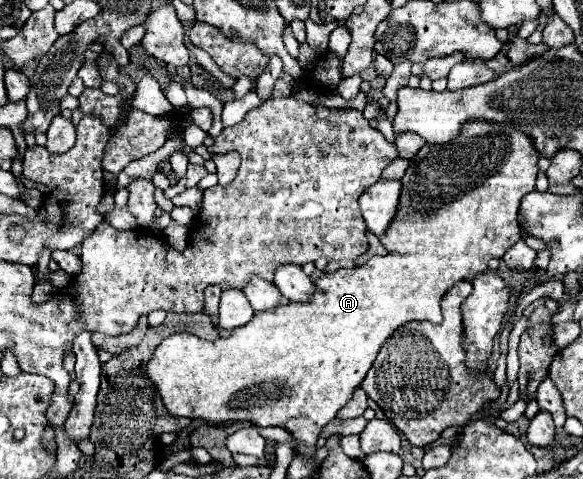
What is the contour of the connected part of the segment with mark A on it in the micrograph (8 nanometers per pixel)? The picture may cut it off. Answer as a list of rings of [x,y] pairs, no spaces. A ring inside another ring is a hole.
[[[470,121],[466,127],[462,127],[462,133],[454,139],[448,141],[446,145],[426,145],[420,149],[420,153],[416,155],[418,159],[410,161],[406,175],[402,177],[402,195],[400,195],[400,207],[396,211],[396,217],[392,221],[392,225],[388,227],[388,231],[384,233],[384,237],[380,237],[382,245],[388,249],[388,253],[384,257],[374,255],[368,259],[366,265],[362,267],[354,267],[354,269],[338,269],[334,273],[326,273],[316,281],[316,293],[312,303],[288,303],[284,307],[278,307],[274,311],[264,311],[264,313],[256,313],[252,317],[252,321],[248,321],[246,325],[234,329],[234,333],[230,337],[218,337],[216,341],[206,341],[200,339],[196,335],[190,333],[174,333],[168,339],[164,339],[160,343],[160,347],[156,349],[152,361],[148,363],[148,377],[152,379],[152,383],[158,387],[158,393],[162,395],[162,401],[166,405],[166,409],[174,415],[174,417],[188,417],[188,419],[204,419],[206,423],[212,425],[222,425],[222,423],[236,423],[236,421],[252,421],[256,427],[282,427],[286,429],[296,441],[298,441],[298,455],[312,459],[316,453],[316,441],[320,437],[320,431],[324,429],[324,425],[328,421],[332,421],[336,417],[336,413],[350,401],[352,393],[356,387],[360,387],[362,379],[366,377],[368,369],[372,367],[382,343],[404,323],[408,321],[432,321],[432,323],[440,323],[442,321],[442,311],[440,311],[440,299],[444,297],[444,293],[458,281],[472,281],[478,273],[484,273],[488,269],[488,261],[492,257],[502,259],[504,253],[522,239],[522,229],[518,223],[518,207],[524,195],[528,195],[530,191],[534,191],[536,185],[536,175],[538,175],[538,151],[534,149],[530,137],[526,137],[526,133],[522,133],[520,129],[514,129],[514,125],[498,125],[498,123],[490,123],[490,121]]]

